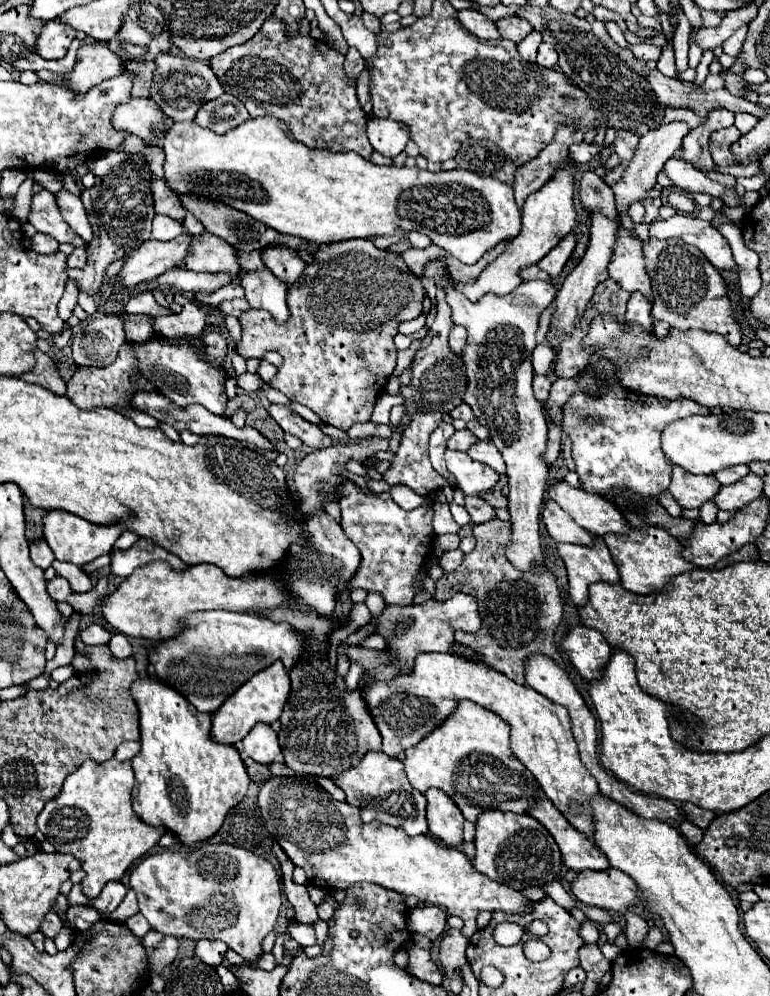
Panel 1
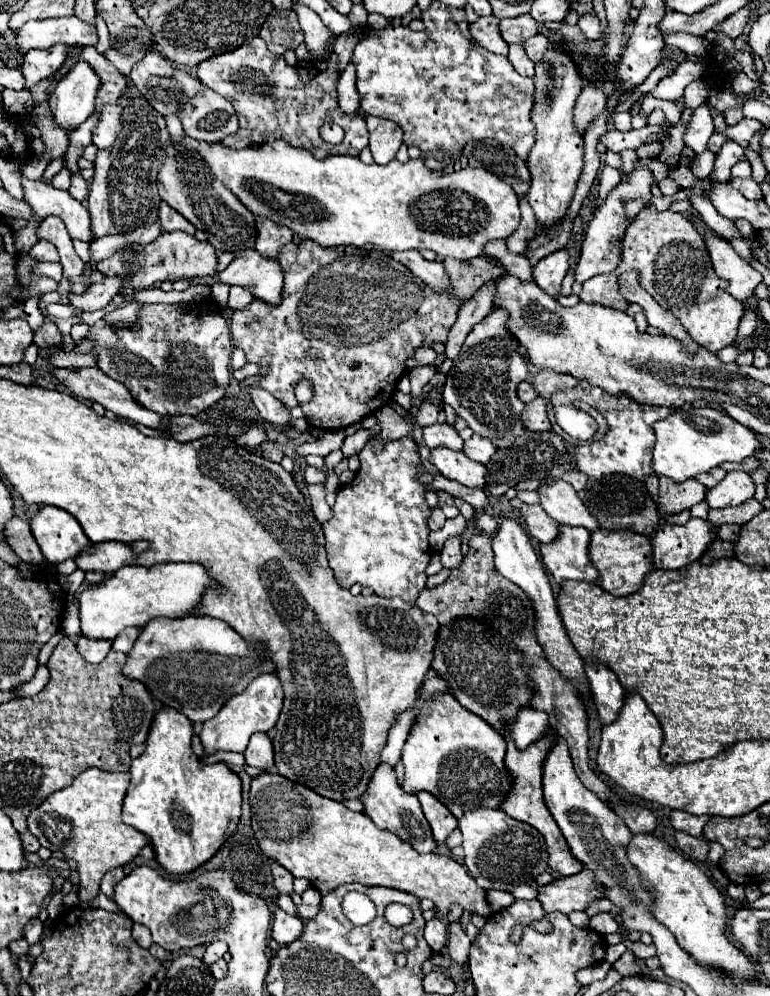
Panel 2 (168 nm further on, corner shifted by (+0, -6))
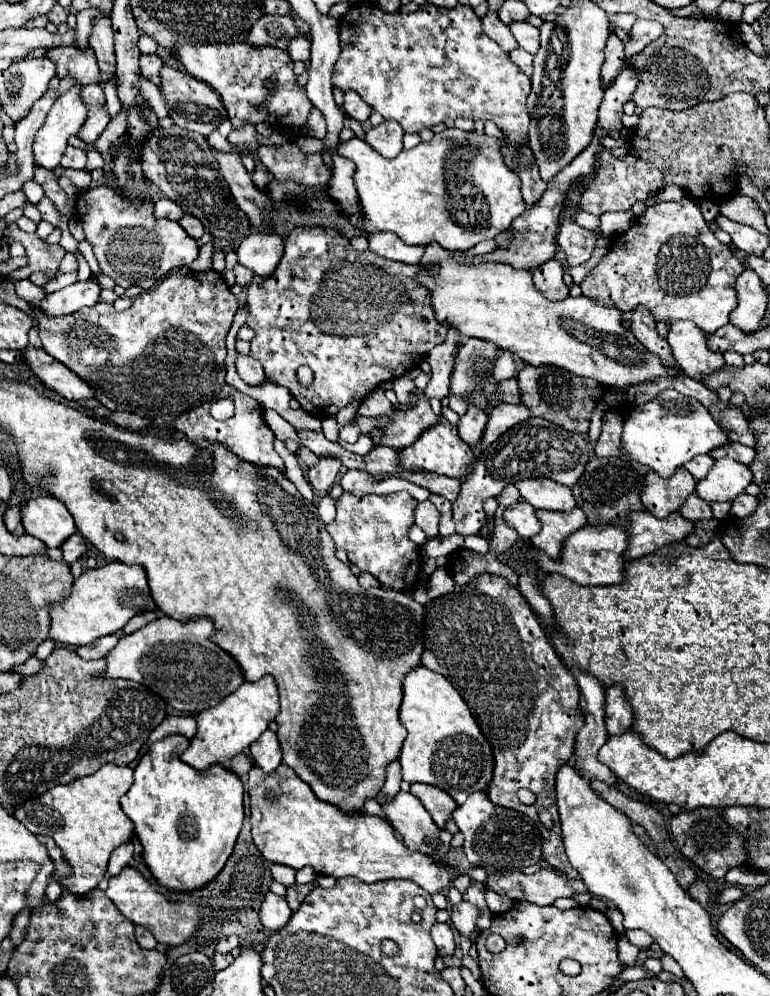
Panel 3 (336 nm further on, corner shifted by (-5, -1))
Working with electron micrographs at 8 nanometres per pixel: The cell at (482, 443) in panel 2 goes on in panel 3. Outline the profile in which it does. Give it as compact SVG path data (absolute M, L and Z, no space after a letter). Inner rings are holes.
M470 406L468 412L464 416L460 416L460 424L458 424L460 438L474 448L474 444L478 444L478 440L482 440L482 432L486 430L486 420L488 420L488 416L480 408Z

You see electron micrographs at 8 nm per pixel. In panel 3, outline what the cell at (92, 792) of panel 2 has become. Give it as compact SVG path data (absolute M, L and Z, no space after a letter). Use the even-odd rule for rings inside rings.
M104 764L98 772L78 778L70 784L56 786L42 794L36 800L24 802L14 810L18 822L22 822L32 834L42 834L54 838L58 848L64 852L66 860L72 866L72 876L62 884L74 894L86 894L96 888L98 882L106 876L110 854L134 838L134 824L122 812L120 798L132 786L132 768Z

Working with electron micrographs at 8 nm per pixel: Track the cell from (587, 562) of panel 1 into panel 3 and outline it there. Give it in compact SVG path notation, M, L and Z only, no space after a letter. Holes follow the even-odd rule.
M576 508L572 512L538 510L536 516L542 522L542 532L532 538L532 544L554 560L558 560L558 556L562 556L566 536L570 536L578 528L586 526L586 514L580 508Z

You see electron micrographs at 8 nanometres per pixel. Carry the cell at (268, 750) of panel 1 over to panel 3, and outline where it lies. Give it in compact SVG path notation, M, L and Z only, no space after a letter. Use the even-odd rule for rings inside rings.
M272 730L262 732L262 736L250 746L250 754L256 760L256 764L264 770L264 772L272 772L280 766L282 762L282 752L280 752L280 744L278 738Z

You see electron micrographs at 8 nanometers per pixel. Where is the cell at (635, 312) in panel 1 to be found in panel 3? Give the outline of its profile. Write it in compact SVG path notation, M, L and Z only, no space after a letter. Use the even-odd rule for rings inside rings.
M642 306L640 308L634 308L632 312L632 326L630 330L634 332L634 336L650 350L650 352L656 352L660 356L662 362L668 362L666 366L676 366L676 362L672 360L672 352L670 352L670 346L664 338L658 336L656 332L656 322L654 318L650 316L650 312L646 312Z

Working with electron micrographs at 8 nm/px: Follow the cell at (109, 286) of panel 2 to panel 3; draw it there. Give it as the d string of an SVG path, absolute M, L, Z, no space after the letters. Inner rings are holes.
M96 278L86 282L74 282L58 292L52 292L42 302L42 310L50 316L66 316L78 312L84 306L94 306L100 302L100 284Z

